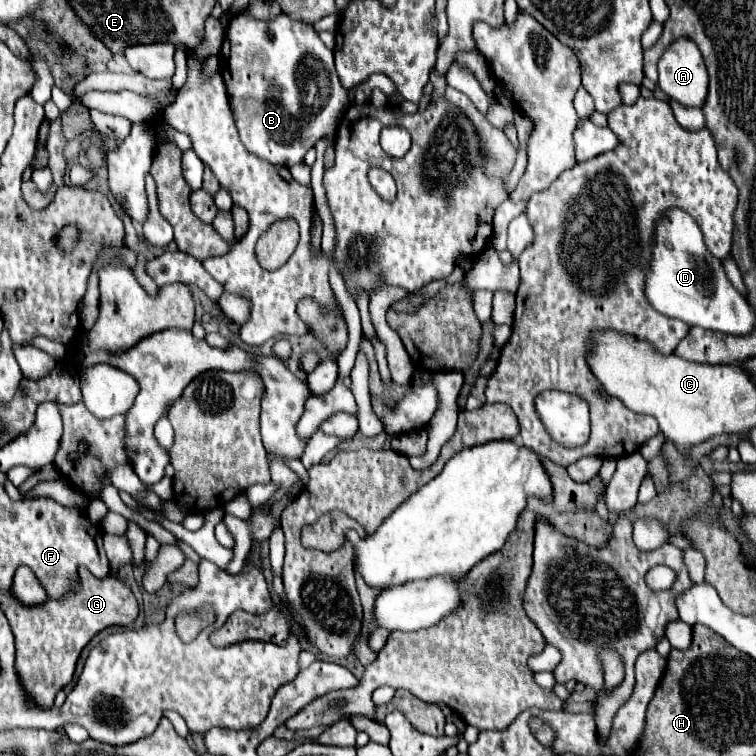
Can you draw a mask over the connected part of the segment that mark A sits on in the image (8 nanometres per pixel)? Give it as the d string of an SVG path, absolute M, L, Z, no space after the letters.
M676 40L660 58L658 62L658 86L666 92L668 98L676 100L678 104L686 108L702 108L708 94L708 72L702 60L702 54L698 52L696 44L690 40Z

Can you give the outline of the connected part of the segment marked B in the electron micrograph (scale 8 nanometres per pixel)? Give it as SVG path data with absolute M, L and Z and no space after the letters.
M242 14L234 16L220 48L220 64L240 142L248 152L270 164L290 168L304 162L304 154L314 148L320 138L336 132L338 122L350 104L348 90L340 84L334 70L334 52L324 46L310 24L292 20L286 14L280 14L274 20L254 20Z

